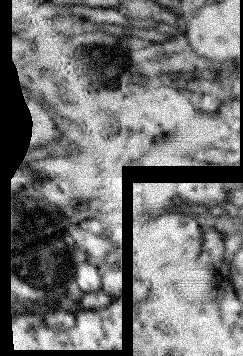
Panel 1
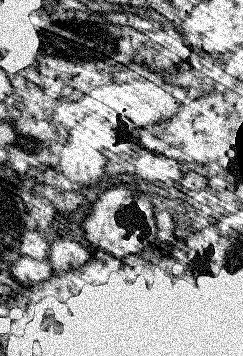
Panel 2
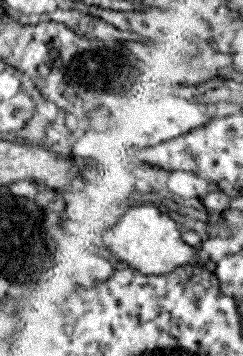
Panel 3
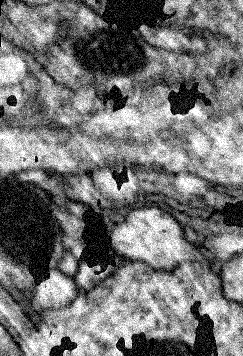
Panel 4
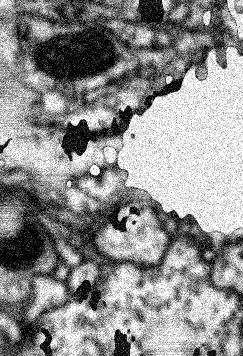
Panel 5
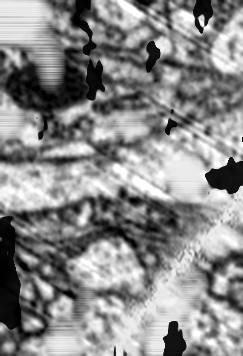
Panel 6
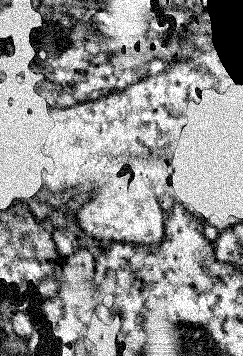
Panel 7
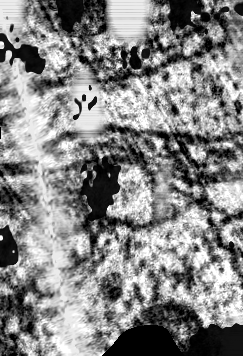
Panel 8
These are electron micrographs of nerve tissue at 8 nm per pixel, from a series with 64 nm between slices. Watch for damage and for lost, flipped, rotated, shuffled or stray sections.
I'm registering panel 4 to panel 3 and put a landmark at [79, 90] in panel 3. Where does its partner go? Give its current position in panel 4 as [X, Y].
[95, 72]

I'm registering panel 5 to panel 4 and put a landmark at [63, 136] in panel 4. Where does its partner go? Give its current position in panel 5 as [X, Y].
[41, 134]

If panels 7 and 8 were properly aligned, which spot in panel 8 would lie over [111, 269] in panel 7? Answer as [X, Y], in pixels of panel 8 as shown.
[107, 249]

